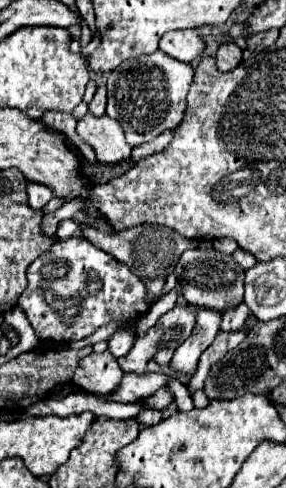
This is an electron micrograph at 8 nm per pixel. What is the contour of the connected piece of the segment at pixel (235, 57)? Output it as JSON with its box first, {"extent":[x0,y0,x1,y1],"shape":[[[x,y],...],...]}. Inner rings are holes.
{"extent":[217,44,243,70],"shape":[[[221,44],[217,50],[219,70],[231,70],[243,60],[243,50],[237,44]]]}

